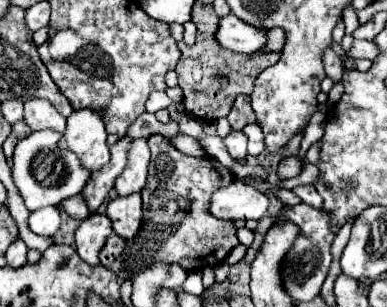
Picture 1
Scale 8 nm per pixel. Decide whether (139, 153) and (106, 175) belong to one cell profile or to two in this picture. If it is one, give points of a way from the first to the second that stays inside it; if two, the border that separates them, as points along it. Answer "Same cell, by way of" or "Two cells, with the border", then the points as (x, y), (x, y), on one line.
Two cells, with the border (114, 187), (117, 177), (121, 175), (123, 169), (125, 169), (125, 167), (127, 166), (128, 150), (130, 149), (132, 140)

